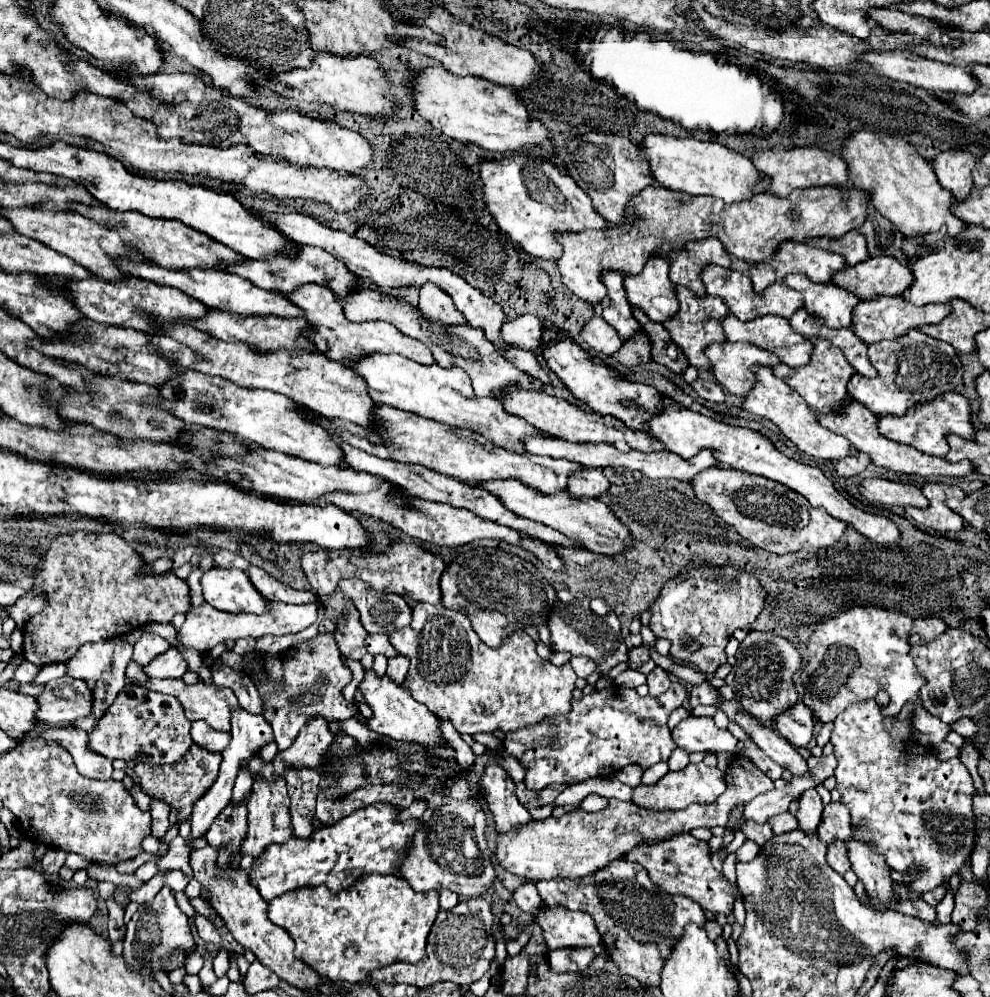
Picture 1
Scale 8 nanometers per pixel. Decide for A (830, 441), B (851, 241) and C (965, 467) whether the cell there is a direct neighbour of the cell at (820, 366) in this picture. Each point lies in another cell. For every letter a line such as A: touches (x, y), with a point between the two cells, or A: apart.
A: touches (793, 390)
B: apart
C: touches (834, 409)

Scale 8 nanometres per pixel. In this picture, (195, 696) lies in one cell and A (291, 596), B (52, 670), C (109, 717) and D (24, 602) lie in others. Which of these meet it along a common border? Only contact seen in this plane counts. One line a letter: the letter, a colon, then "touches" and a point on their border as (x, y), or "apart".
A: apart
B: apart
C: touches (173, 696)
D: apart

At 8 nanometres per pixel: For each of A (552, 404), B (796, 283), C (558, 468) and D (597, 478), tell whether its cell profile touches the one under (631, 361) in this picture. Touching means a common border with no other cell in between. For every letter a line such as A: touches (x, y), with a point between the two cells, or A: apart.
A: apart
B: apart
C: apart
D: apart

